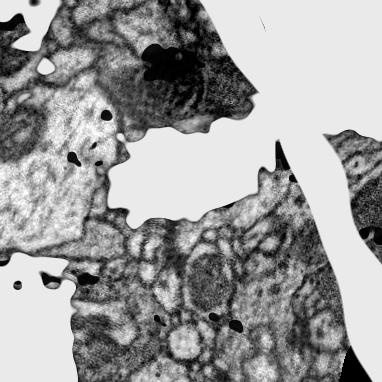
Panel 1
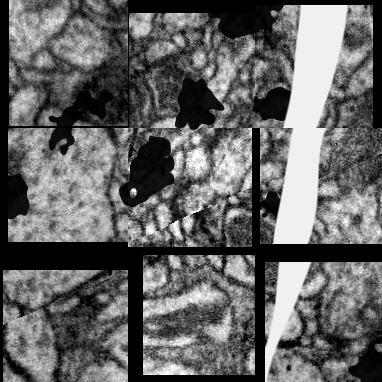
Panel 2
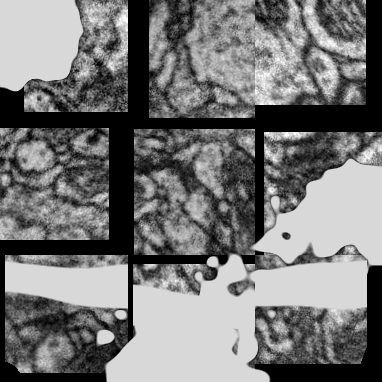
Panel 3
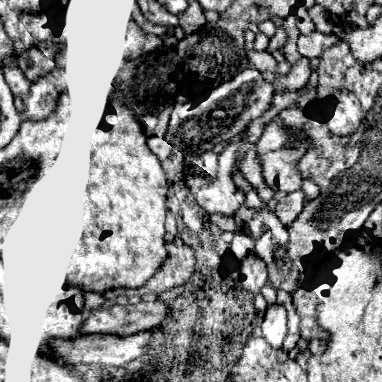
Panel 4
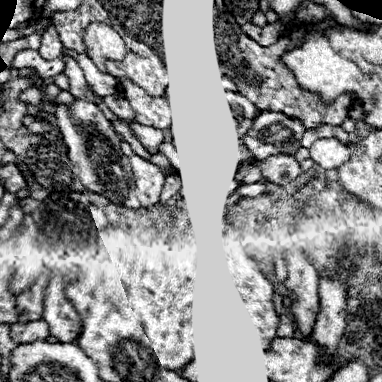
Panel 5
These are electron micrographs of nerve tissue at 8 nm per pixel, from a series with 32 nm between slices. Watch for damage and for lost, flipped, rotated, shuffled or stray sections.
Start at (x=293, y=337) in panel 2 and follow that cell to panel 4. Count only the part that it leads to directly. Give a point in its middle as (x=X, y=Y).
(x=275, y=327)

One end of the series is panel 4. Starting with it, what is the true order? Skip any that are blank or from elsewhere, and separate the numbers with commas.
4, 5, 3, 1, 2

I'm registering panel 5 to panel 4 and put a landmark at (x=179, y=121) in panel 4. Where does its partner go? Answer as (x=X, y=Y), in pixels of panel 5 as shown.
(x=96, y=180)

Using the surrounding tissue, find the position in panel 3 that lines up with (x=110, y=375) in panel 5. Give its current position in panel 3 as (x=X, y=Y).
(x=292, y=3)

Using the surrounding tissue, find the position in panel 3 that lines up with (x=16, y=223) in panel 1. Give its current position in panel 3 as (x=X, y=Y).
(x=216, y=20)

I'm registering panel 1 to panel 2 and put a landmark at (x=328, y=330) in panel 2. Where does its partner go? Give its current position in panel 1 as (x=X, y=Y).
(x=221, y=367)

